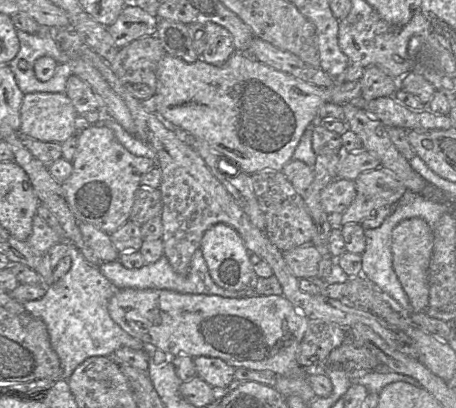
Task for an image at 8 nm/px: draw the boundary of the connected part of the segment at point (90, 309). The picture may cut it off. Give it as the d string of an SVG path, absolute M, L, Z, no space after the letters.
M71 243L68 255L72 261L71 268L61 279L46 285L43 297L34 301L19 301L28 313L46 324L52 348L60 359L61 379L65 380L90 357L112 357L121 347L145 350L145 344L126 333L109 314L108 303L117 290L113 284Z

